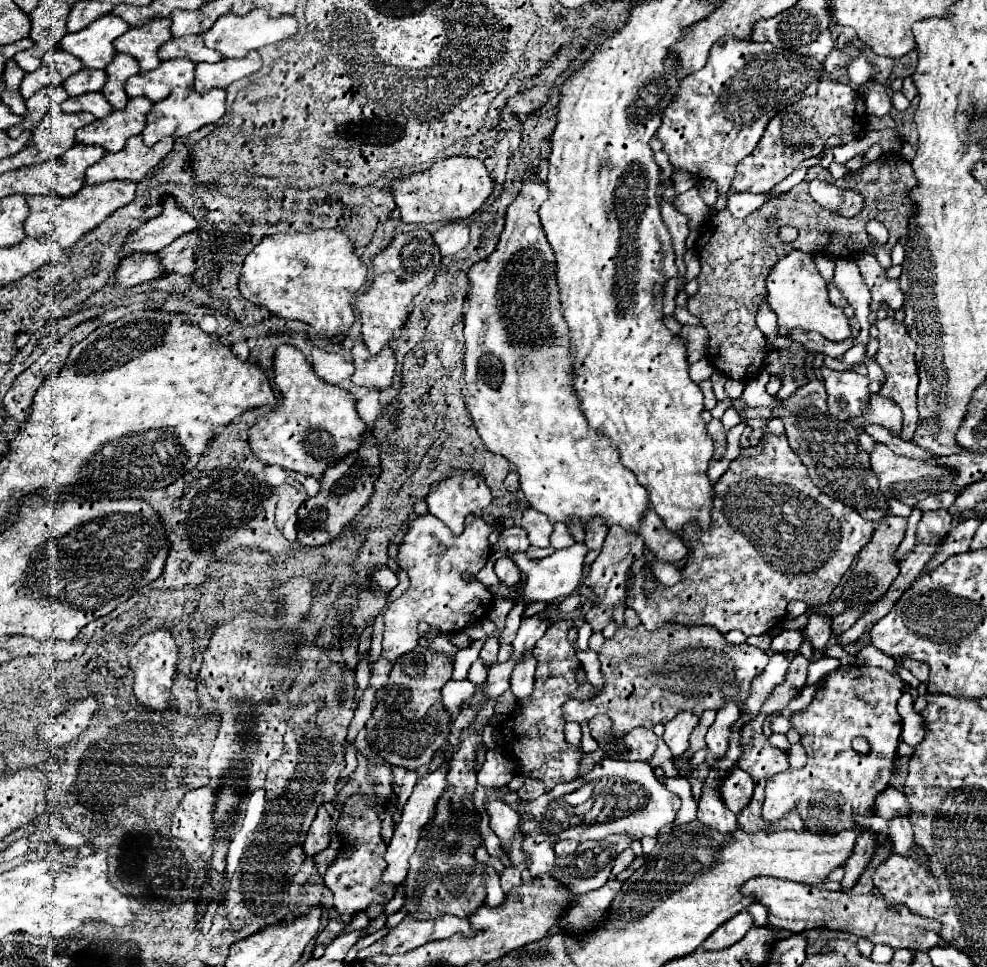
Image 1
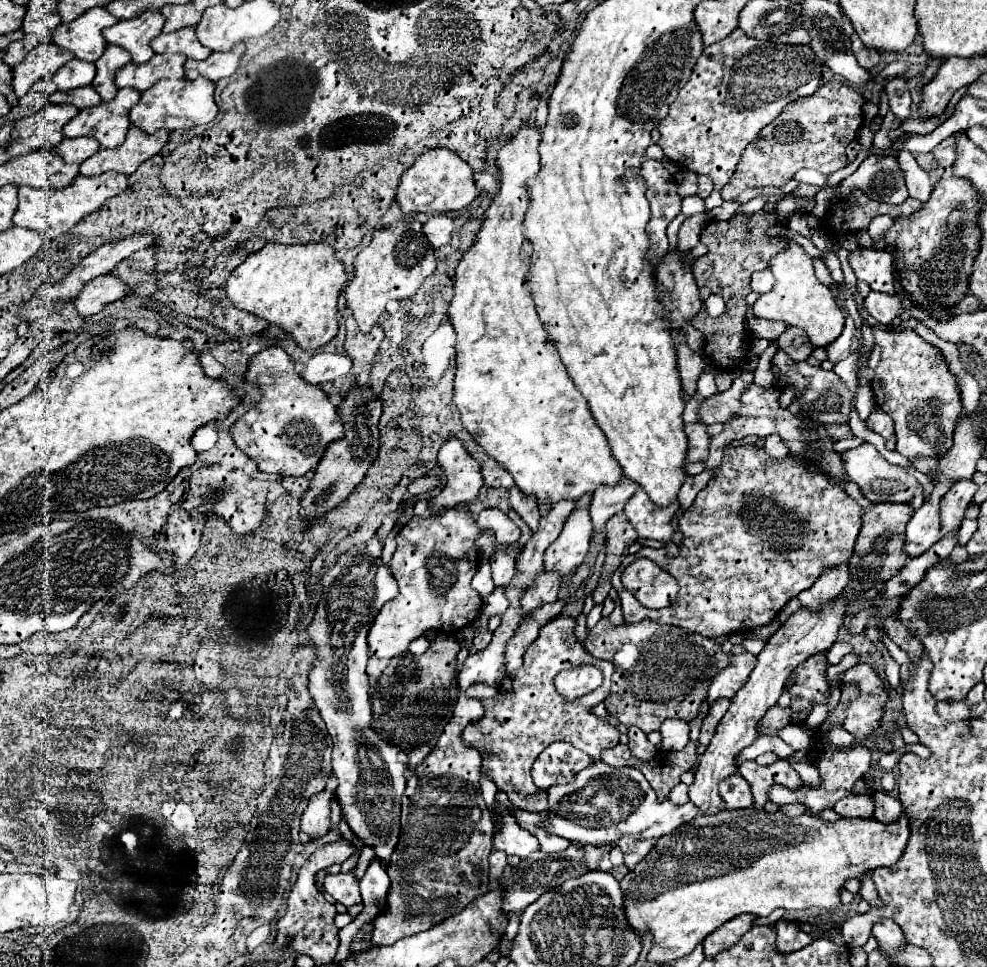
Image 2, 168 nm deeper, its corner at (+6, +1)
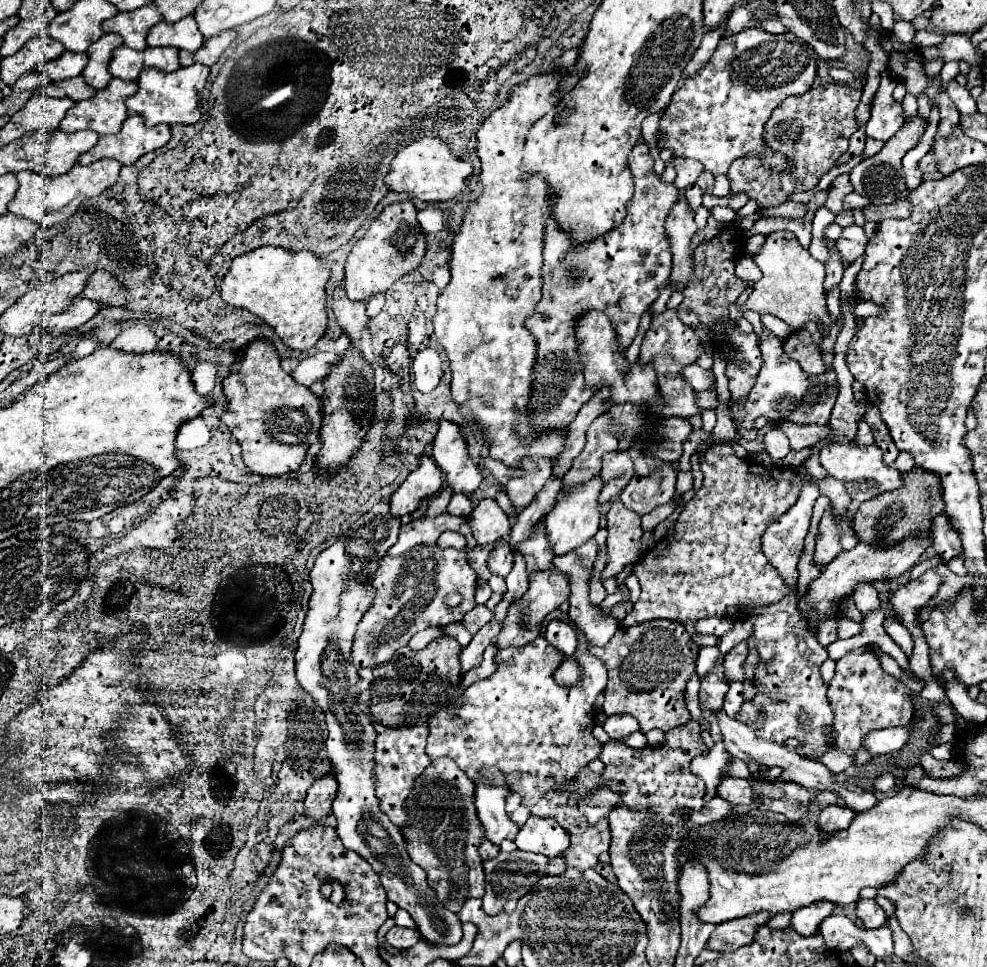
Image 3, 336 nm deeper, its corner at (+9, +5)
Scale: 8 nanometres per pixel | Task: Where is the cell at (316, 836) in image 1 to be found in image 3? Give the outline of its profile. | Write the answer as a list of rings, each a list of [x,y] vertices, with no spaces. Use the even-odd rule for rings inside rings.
[[[326,775],[318,779],[304,799],[304,815],[312,819],[322,819],[332,813],[332,799],[336,795],[336,779],[332,775]]]

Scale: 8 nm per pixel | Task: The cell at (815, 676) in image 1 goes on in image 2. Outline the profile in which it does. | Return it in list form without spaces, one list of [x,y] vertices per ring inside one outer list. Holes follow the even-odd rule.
[[[837,641],[829,651],[827,651],[827,661],[831,663],[831,665],[835,665],[835,663],[839,663],[847,653],[851,653],[853,651],[853,647],[851,647],[851,643],[841,643],[841,641]]]

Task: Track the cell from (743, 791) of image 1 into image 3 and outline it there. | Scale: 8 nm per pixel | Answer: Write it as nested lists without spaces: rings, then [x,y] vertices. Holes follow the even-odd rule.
[[[724,777],[722,783],[718,785],[718,797],[730,801],[730,803],[740,803],[740,805],[750,805],[754,795],[752,795],[752,785],[750,779],[738,779],[738,777]]]

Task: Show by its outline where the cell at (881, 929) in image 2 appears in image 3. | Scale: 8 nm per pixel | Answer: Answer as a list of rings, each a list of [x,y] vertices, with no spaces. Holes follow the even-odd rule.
[[[858,899],[856,915],[862,919],[866,929],[882,927],[886,923],[886,913],[874,899]]]

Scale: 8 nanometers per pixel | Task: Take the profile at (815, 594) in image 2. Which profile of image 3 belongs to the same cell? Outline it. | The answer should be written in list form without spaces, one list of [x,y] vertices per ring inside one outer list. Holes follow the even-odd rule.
[[[830,509],[822,515],[820,521],[820,539],[816,541],[816,553],[814,553],[814,565],[824,571],[828,563],[832,563],[842,551],[850,551],[852,547],[856,547],[856,535],[852,535],[852,527],[850,527],[850,517],[844,517],[844,523],[840,523],[840,527],[836,527],[836,523],[832,523],[832,513]]]

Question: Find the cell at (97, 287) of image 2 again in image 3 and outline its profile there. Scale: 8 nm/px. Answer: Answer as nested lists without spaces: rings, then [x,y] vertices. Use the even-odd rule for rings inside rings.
[[[82,295],[74,297],[70,307],[58,315],[54,315],[46,327],[52,335],[60,335],[60,333],[66,333],[66,331],[72,331],[72,329],[78,329],[80,325],[84,325],[86,321],[90,321],[98,311],[100,311],[100,303],[98,301],[92,301],[92,299],[86,299]]]

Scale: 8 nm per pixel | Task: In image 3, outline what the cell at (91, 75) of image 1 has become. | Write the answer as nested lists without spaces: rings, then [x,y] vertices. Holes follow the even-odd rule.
[[[64,51],[64,55],[60,55],[58,59],[48,61],[44,65],[44,71],[48,73],[50,81],[64,81],[64,79],[70,79],[70,77],[82,75],[86,63],[88,63],[86,53],[70,53],[70,51]]]

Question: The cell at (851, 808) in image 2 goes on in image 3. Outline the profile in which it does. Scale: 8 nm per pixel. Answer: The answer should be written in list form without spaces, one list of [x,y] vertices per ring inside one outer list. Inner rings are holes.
[[[828,805],[820,811],[818,823],[824,831],[824,835],[830,835],[832,831],[840,831],[848,827],[848,823],[854,819],[856,811],[850,807],[840,807],[840,805]]]

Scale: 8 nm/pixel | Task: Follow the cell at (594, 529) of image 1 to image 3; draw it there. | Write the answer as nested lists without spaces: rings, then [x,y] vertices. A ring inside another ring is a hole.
[[[606,453],[602,457],[602,471],[600,471],[600,479],[604,483],[600,495],[598,495],[598,505],[608,503],[610,499],[618,497],[628,481],[634,477],[634,463],[630,459],[628,453]]]

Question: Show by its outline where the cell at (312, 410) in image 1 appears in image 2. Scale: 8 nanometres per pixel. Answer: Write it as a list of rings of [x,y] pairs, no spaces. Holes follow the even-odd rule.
[[[271,345],[267,349],[263,349],[261,353],[253,355],[249,359],[249,367],[245,373],[245,381],[253,383],[259,387],[259,391],[263,393],[263,399],[257,401],[255,405],[249,407],[249,411],[245,415],[241,415],[233,425],[231,425],[231,435],[235,439],[235,445],[247,453],[259,467],[259,471],[263,473],[273,473],[273,475],[293,475],[293,477],[301,477],[307,471],[315,469],[317,463],[321,461],[325,447],[343,437],[343,423],[335,411],[335,405],[329,401],[329,397],[313,385],[307,385],[293,369],[293,361],[291,357],[285,353],[283,347],[279,345]]]

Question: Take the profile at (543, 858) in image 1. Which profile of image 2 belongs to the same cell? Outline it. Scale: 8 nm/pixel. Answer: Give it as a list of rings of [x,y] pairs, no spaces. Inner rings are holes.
[[[493,805],[491,809],[499,819],[497,819],[497,831],[493,837],[493,845],[499,851],[505,851],[507,855],[517,855],[519,859],[525,859],[533,851],[539,849],[537,839],[527,833],[525,829],[519,827],[517,819],[503,807],[503,805]]]

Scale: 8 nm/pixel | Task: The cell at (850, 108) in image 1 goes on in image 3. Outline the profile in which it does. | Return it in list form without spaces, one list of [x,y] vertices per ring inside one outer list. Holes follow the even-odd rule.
[[[828,83],[816,85],[804,95],[788,97],[772,111],[764,127],[764,145],[772,151],[780,151],[788,163],[788,171],[774,171],[762,163],[758,153],[748,153],[736,159],[728,169],[730,191],[748,193],[750,199],[760,201],[760,207],[776,207],[786,201],[786,195],[794,191],[808,191],[818,185],[820,177],[828,173],[840,155],[848,151],[848,139],[858,129],[854,111],[860,103],[862,91],[842,85],[842,83]]]

